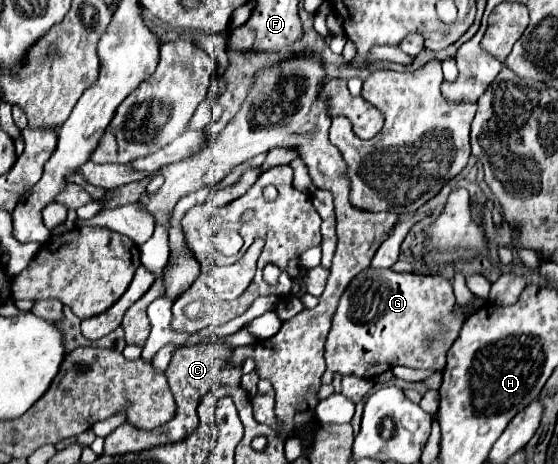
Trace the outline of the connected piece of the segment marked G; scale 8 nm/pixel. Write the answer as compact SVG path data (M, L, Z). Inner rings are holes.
M367 268L341 294L325 342L327 370L321 381L331 384L333 374L353 374L373 380L393 366L442 371L447 351L459 336L463 322L455 314L453 288L447 278ZM427 336L433 340L429 348L425 344Z

